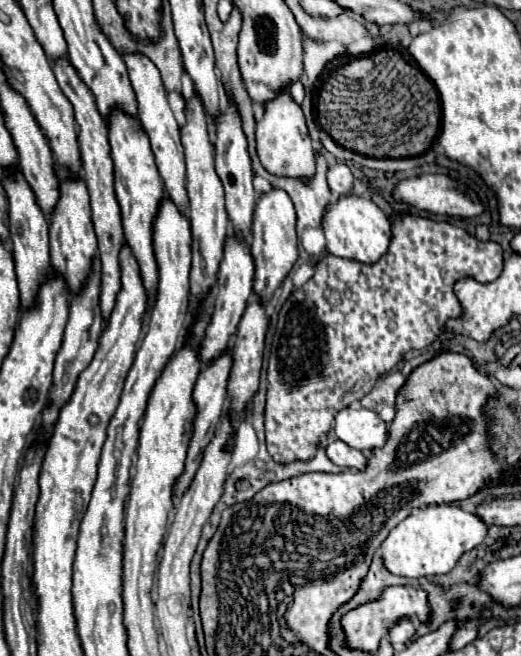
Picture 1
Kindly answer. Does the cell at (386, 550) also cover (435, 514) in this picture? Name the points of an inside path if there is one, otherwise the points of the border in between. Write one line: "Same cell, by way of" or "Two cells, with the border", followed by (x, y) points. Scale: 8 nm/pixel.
Same cell, by way of (400, 547), (410, 533)

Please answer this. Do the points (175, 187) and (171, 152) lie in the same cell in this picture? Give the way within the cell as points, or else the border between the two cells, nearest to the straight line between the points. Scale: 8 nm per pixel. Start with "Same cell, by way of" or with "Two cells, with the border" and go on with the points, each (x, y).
Same cell, by way of (175, 170)

